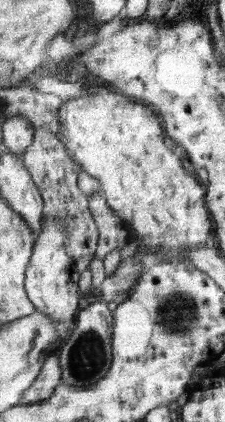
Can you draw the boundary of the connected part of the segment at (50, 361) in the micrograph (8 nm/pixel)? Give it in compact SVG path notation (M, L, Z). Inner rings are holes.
M57 351L47 357L38 380L25 392L19 406L35 405L41 401L48 401L54 394L56 387L62 383L62 379L63 368L60 364L59 351Z

